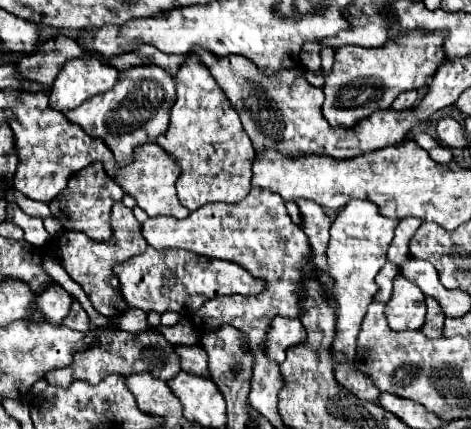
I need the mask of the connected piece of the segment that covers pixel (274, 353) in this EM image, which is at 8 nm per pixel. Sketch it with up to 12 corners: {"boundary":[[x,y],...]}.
{"boundary":[[275,317],[267,353],[283,363],[285,351],[305,343],[299,319]]}

